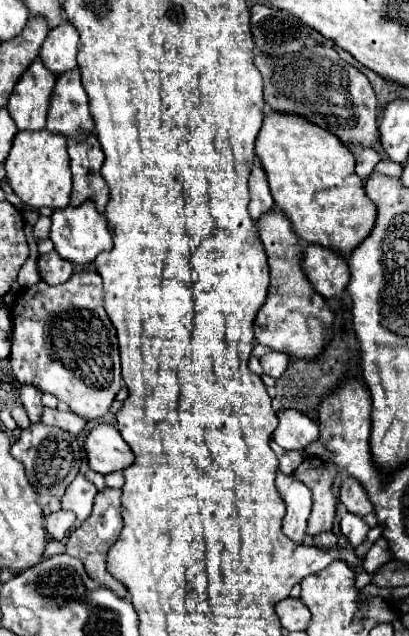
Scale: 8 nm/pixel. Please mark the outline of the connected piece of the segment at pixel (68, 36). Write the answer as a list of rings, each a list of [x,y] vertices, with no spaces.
[[[62,22],[58,28],[48,32],[48,38],[44,40],[40,50],[40,60],[52,74],[60,76],[78,66],[76,46],[78,46],[78,32],[72,28],[70,22]]]

